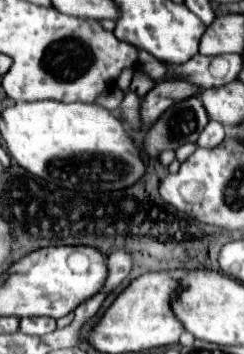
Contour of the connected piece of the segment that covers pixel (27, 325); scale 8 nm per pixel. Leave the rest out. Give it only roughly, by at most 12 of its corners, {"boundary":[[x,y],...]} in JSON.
{"boundary":[[24,317],[20,331],[46,335],[56,329],[50,317]]}

